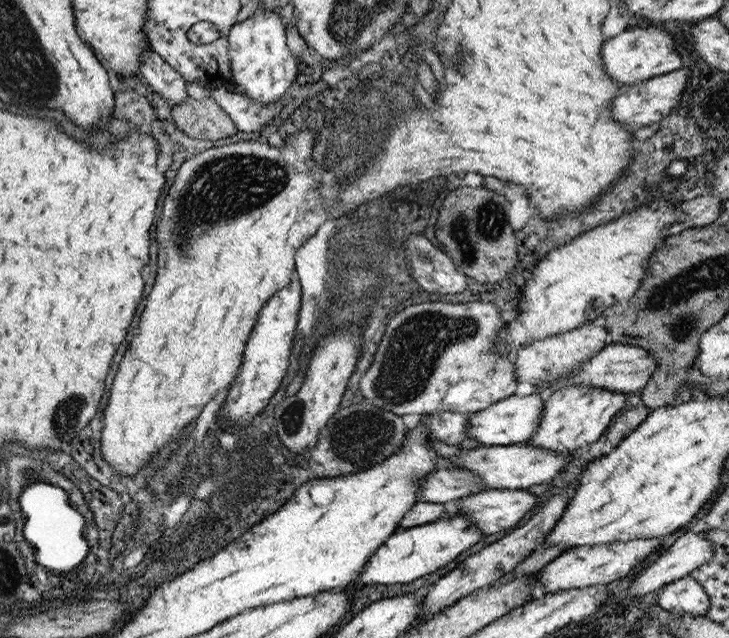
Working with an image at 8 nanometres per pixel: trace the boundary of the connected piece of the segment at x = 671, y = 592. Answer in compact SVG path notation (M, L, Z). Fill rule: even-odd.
M684 576L666 584L657 592L657 602L665 611L706 615L710 598L702 586L691 576Z

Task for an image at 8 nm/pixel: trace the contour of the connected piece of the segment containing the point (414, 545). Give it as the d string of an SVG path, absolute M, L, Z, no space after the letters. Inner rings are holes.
M464 516L450 518L440 517L438 520L396 530L372 553L368 564L364 565L362 573L352 583L355 586L378 586L378 584L408 584L427 574L431 574L455 560L464 550L471 550L484 538L480 528L472 524Z

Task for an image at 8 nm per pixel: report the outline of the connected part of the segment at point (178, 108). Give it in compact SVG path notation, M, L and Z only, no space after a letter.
M188 97L173 105L171 115L186 135L201 141L219 141L239 131L230 115L212 97L204 100Z

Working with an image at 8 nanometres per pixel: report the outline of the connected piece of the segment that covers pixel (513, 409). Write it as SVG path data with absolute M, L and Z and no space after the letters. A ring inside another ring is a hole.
M512 395L502 399L482 411L468 415L466 428L468 443L477 446L509 446L527 442L538 429L542 419L544 398L542 395Z

